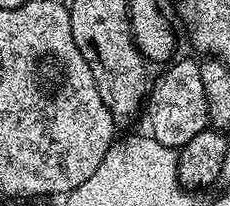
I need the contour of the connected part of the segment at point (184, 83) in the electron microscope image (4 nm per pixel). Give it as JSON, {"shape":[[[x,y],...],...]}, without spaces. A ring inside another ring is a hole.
{"shape":[[[184,58],[173,61],[160,79],[153,81],[146,99],[146,114],[152,125],[150,137],[158,140],[158,144],[169,148],[179,148],[190,144],[198,132],[209,129],[206,112],[206,88],[202,88],[202,72],[200,62]],[[169,69],[169,70],[168,70]]]}

